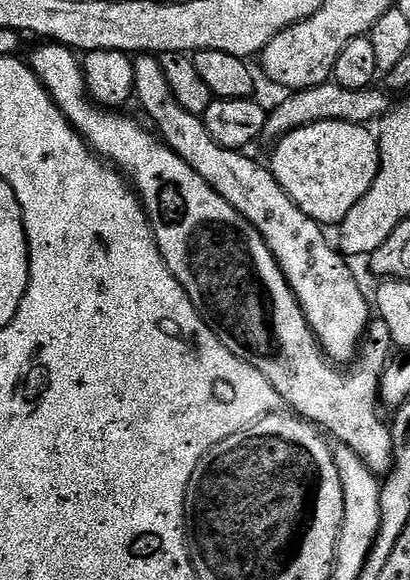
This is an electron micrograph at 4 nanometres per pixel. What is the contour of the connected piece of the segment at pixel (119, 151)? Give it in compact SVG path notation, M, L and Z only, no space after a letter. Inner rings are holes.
M52 41L38 45L42 46L36 47L30 58L28 57L28 65L33 68L34 75L41 80L50 94L50 99L58 105L60 112L70 121L70 125L85 138L86 145L95 155L117 167L132 183L172 276L180 280L184 292L188 292L188 300L192 300L196 312L200 312L200 316L212 328L212 332L216 332L224 348L240 356L240 360L252 364L252 368L264 372L264 376L268 376L268 384L272 384L272 388L280 392L283 403L297 417L306 419L325 431L331 439L352 448L352 452L356 452L356 456L360 456L360 460L368 464L373 474L389 474L394 464L394 435L387 419L386 422L382 419L378 389L378 381L382 379L382 370L386 367L388 355L392 350L390 333L385 324L380 320L371 321L368 340L363 341L358 357L347 368L339 368L329 361L312 328L306 322L304 312L280 264L272 256L260 232L252 228L249 220L240 212L236 212L236 208L232 208L232 204L228 204L224 196L217 194L207 184L200 172L188 168L188 164L184 164L184 160L180 160L180 156L176 156L176 152L172 152L169 146L155 137L149 129L142 130L140 123L125 118L120 114L122 112L97 105L87 93L83 63L69 46L60 46Z

